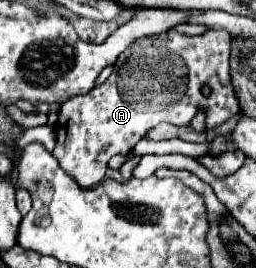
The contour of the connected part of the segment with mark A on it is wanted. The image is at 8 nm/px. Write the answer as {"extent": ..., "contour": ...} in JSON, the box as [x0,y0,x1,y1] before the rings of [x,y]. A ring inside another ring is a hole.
{"extent":[54,30,240,188],"contour":[[[208,30],[202,36],[184,36],[178,32],[166,32],[162,36],[144,36],[134,40],[132,48],[126,48],[110,74],[110,78],[102,84],[92,88],[92,92],[84,96],[74,96],[72,100],[64,102],[58,112],[56,124],[56,148],[54,156],[58,158],[64,172],[68,172],[82,188],[92,188],[102,182],[104,172],[108,168],[108,160],[114,154],[126,154],[152,126],[160,122],[170,122],[174,126],[186,126],[194,114],[196,106],[208,108],[206,128],[216,128],[230,116],[240,112],[238,100],[234,96],[234,88],[230,84],[230,66],[228,66],[228,52],[230,52],[228,32],[214,32]],[[204,86],[210,86],[210,94],[202,92]]]}

